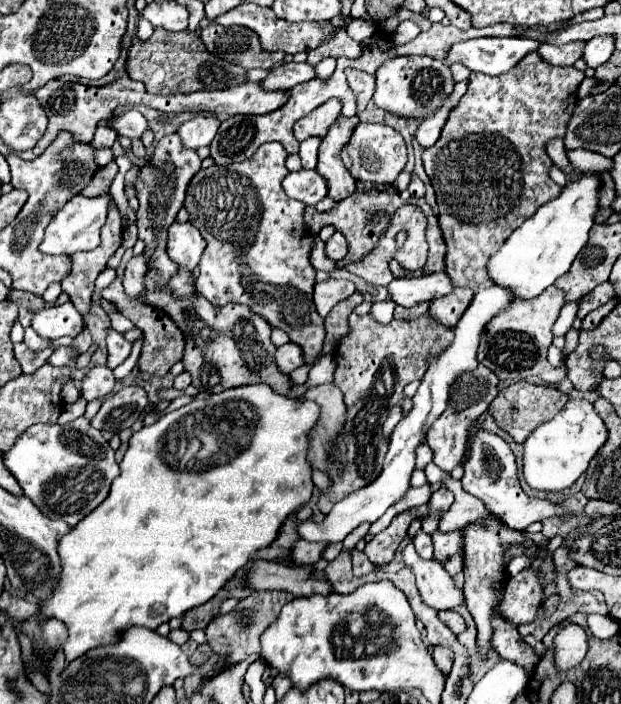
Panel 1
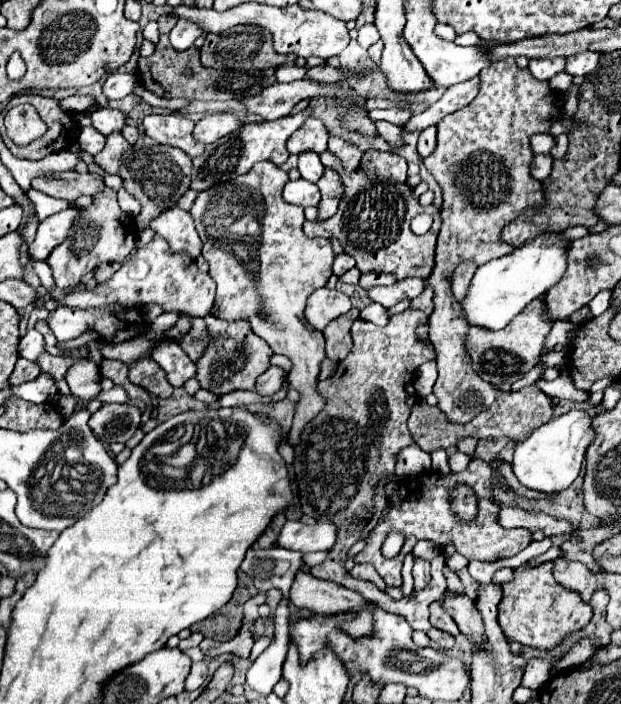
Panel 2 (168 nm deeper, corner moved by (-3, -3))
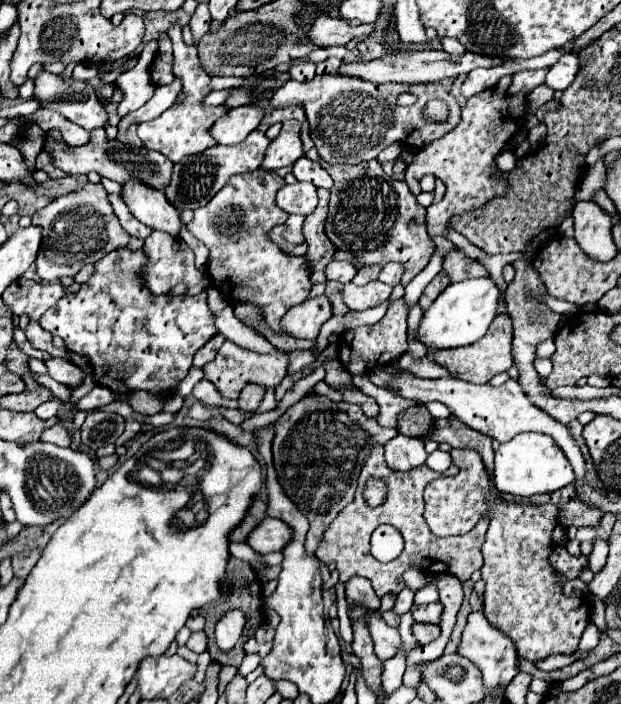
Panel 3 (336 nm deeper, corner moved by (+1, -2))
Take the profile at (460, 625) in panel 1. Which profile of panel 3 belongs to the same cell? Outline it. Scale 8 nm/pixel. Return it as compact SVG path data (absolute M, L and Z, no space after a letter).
M432 602L432 604L426 604L426 606L414 608L414 610L412 610L412 616L414 616L414 620L416 620L416 622L426 622L426 624L440 624L442 610L444 610L444 606L442 606L440 602Z

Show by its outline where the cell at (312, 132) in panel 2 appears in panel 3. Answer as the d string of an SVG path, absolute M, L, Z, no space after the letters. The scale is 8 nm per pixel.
M288 120L266 150L266 160L262 162L262 168L276 170L282 166L292 166L300 156L304 156L300 140L300 122Z

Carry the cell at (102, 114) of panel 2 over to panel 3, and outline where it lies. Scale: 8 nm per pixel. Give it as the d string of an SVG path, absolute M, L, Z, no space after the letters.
M42 72L38 78L36 78L36 90L34 90L34 96L42 102L44 108L50 108L50 110L56 110L60 112L64 118L68 118L70 122L74 124L80 124L84 130L92 132L96 128L104 128L108 126L108 114L104 110L102 104L98 104L98 96L96 92L92 90L90 84L82 82L82 80L72 80L72 78L62 78L58 74L52 74L52 72Z

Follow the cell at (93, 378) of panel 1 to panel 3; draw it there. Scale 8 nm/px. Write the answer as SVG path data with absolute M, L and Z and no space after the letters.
M50 358L50 360L46 360L46 366L48 366L48 374L54 380L58 380L60 384L66 384L70 388L78 388L86 376L80 366L72 364L66 358Z

